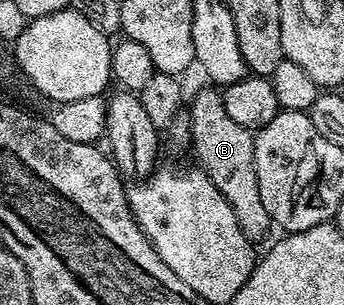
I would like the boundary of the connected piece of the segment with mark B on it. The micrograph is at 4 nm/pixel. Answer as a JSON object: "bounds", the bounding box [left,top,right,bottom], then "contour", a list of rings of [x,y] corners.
{"bounds":[190,85,272,245],"contour":[[[206,85],[203,91],[194,95],[190,103],[190,142],[197,166],[224,193],[228,205],[232,205],[232,213],[236,213],[236,221],[240,221],[240,229],[244,237],[258,245],[269,231],[272,224],[268,217],[268,209],[264,209],[264,200],[260,197],[260,181],[256,181],[256,165],[254,164],[254,135],[248,129],[236,125],[232,117],[224,110],[221,90]]]}

